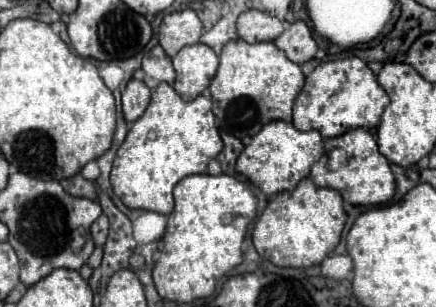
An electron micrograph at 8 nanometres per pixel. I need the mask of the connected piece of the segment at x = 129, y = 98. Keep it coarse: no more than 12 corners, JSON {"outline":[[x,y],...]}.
{"outline":[[129,80],[123,90],[123,116],[133,124],[147,108],[151,88]]}

